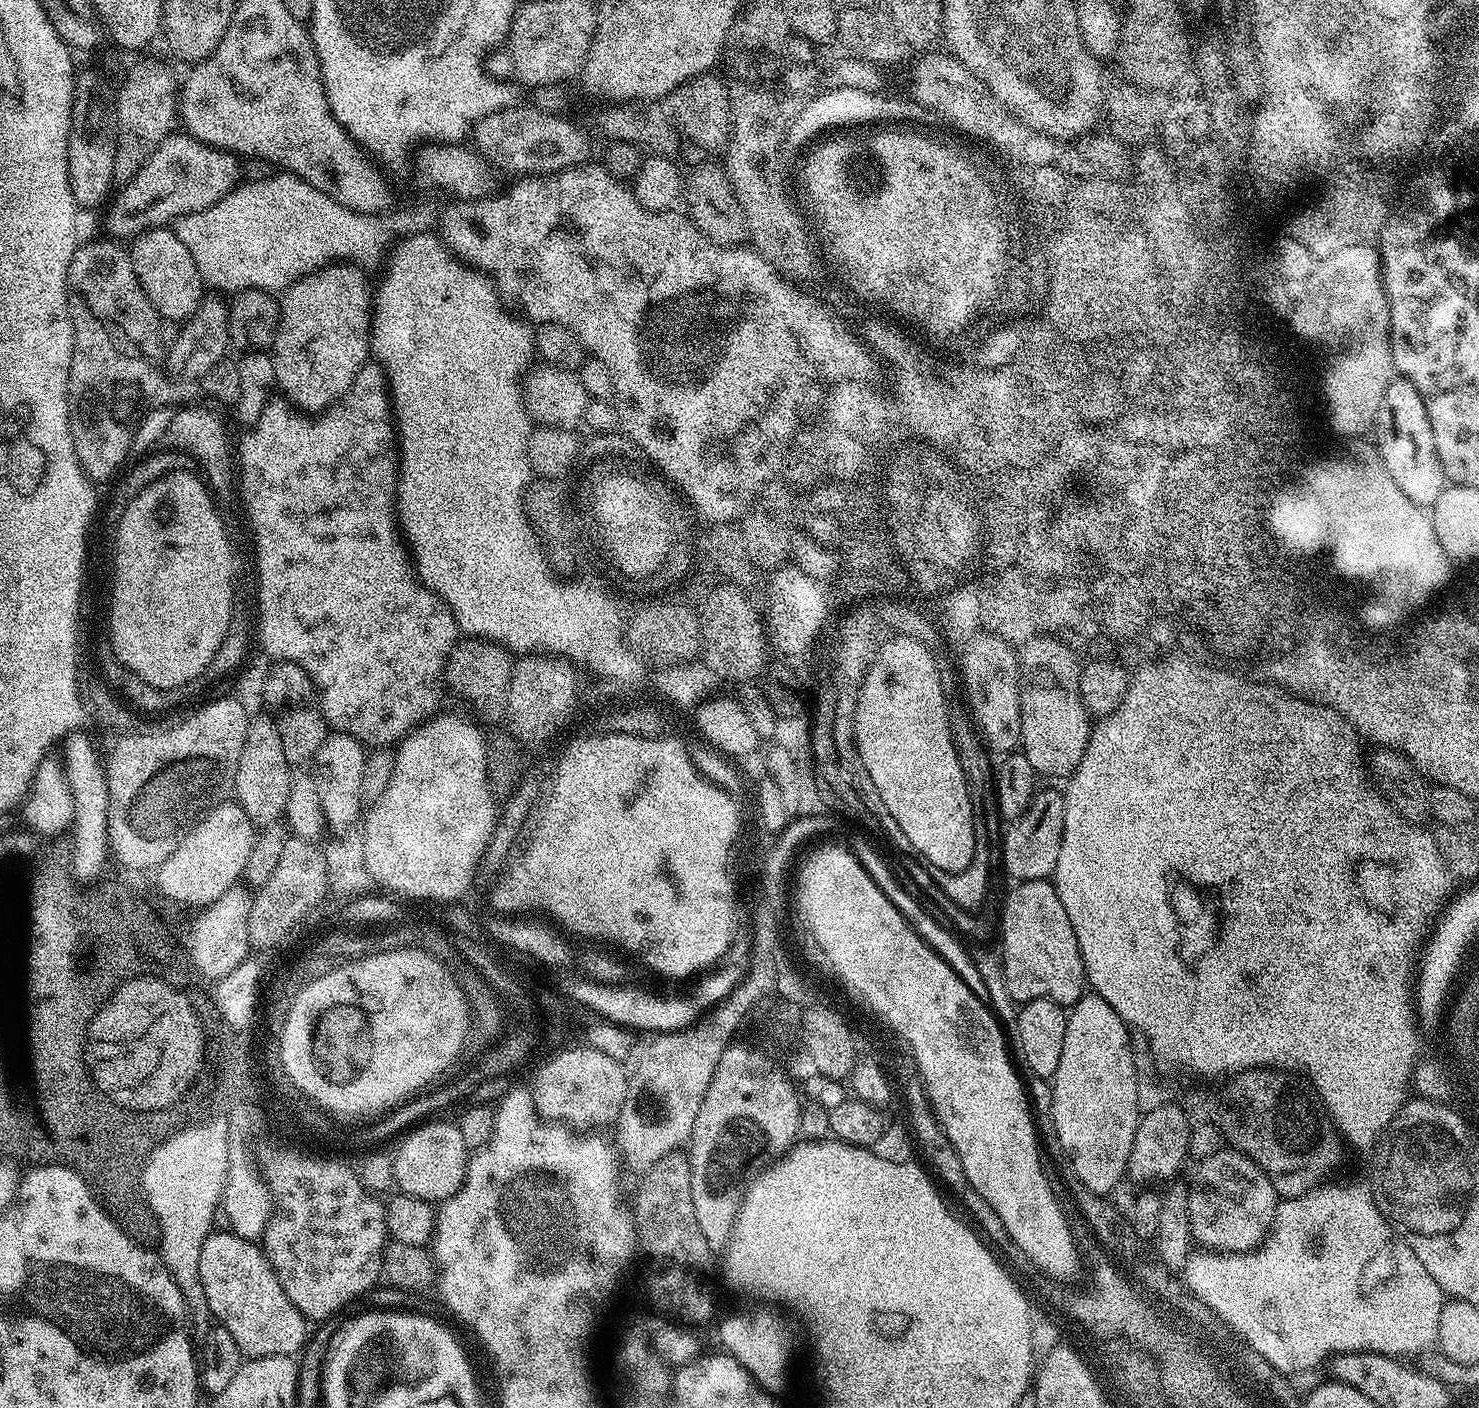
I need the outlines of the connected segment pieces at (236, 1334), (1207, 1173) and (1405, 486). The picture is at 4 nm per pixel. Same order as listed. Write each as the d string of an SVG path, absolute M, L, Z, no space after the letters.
M213 1230L209 1232L206 1242L202 1242L202 1256L198 1258L198 1274L202 1282L202 1290L206 1294L209 1313L219 1327L230 1330L230 1338L240 1347L245 1357L258 1356L290 1356L295 1357L304 1347L310 1335L309 1321L286 1298L282 1286L276 1278L259 1243L240 1238L229 1230Z
M1224 1146L1221 1152L1212 1152L1200 1164L1196 1181L1188 1188L1188 1213L1193 1241L1201 1249L1214 1252L1255 1252L1272 1231L1278 1197L1270 1178L1249 1156Z
M1397 375L1390 386L1386 386L1386 394L1376 415L1374 443L1402 494L1421 508L1431 509L1444 492L1446 481L1442 462L1438 462L1438 449L1434 446L1434 430L1430 430L1430 418L1426 418L1426 402L1422 402L1418 386L1405 376Z

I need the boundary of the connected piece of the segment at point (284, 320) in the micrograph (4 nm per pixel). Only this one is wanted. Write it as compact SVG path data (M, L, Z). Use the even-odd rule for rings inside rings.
M339 262L326 265L324 268L318 269L316 272L310 273L308 276L302 277L295 281L283 293L282 299L279 301L280 306L280 325L276 327L276 339L272 341L270 355L276 371L276 383L279 391L283 393L289 404L294 408L299 408L305 414L319 414L327 410L332 404L340 399L342 394L346 394L346 390L350 390L350 386L354 382L354 378L358 374L358 370L363 364L369 363L370 360L370 337L372 335L372 301L374 299L373 289L368 288L368 280L365 269L354 263Z

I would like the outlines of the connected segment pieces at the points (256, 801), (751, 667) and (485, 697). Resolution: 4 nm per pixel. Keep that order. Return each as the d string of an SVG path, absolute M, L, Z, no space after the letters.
M261 714L257 720L256 717L249 719L246 742L242 746L242 758L234 774L232 787L235 803L240 804L242 810L246 810L250 822L257 829L267 828L284 816L293 775L293 765L288 763L286 754L282 754L282 738L278 738L278 730L271 716Z
M727 582L721 585L705 598L704 609L701 607L698 612L703 663L714 670L721 681L755 681L765 671L764 659L770 653L765 621L739 588L733 588Z
M464 638L448 655L444 667L443 683L448 684L484 720L504 720L504 707L510 690L510 674L514 663L513 653L491 640Z

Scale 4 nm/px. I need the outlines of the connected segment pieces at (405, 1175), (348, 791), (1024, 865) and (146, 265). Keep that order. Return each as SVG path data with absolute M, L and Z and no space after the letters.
M424 1122L413 1127L399 1141L401 1144L392 1156L394 1184L405 1196L417 1196L429 1202L443 1202L462 1186L464 1167L468 1164L470 1152L464 1147L464 1139L455 1123L428 1123L432 1122Z
M333 731L318 746L310 761L310 774L314 778L314 786L318 786L318 798L322 801L324 823L333 833L343 834L353 831L362 816L362 770L364 769L365 745L345 732Z
M1054 790L1037 791L1030 806L1008 828L1002 842L1002 862L1012 881L1049 879L1060 860L1062 846L1066 844L1068 808L1065 797L1063 800Z
M171 227L152 228L141 236L135 237L130 244L130 255L134 274L146 290L146 298L154 306L161 321L176 320L183 322L190 319L194 310L206 299L206 285L198 274L198 266L194 266L194 258L190 258L190 250L178 242L175 231Z

